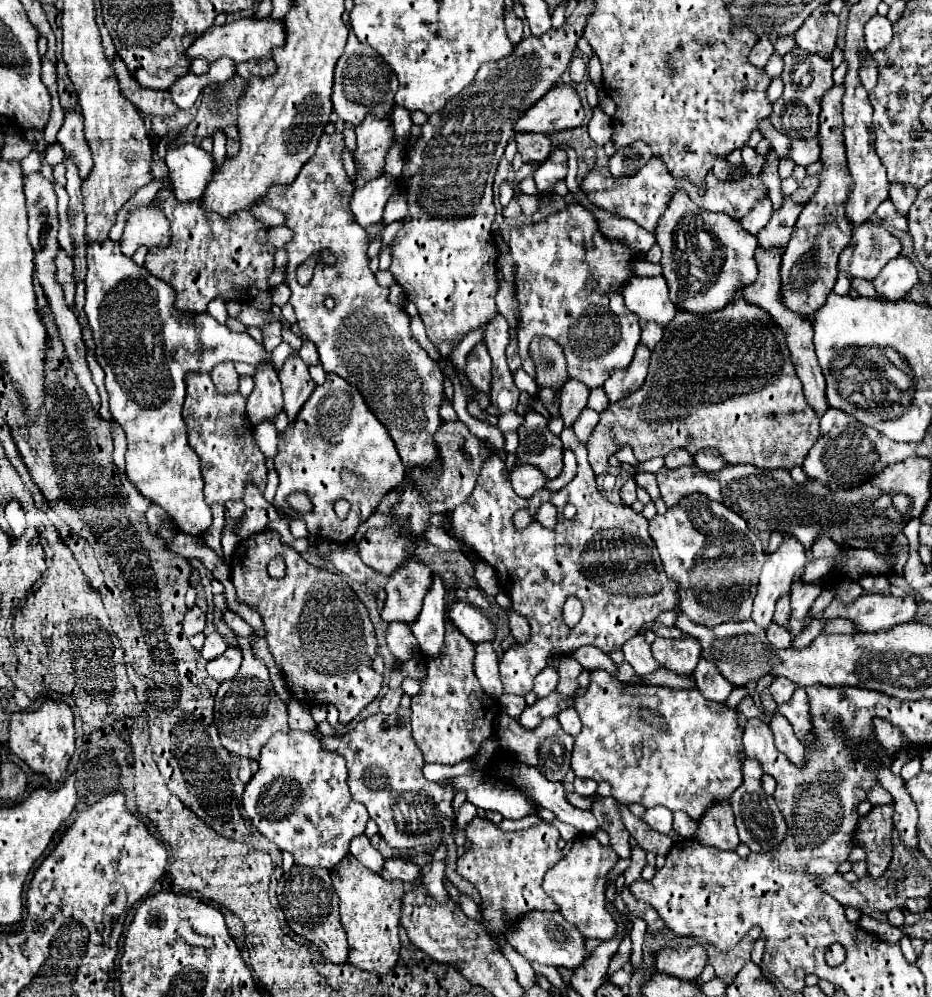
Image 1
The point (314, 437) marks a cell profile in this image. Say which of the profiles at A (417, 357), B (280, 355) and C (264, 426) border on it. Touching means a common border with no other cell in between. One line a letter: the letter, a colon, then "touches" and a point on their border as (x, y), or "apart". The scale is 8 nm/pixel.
A: touches (373, 414)
B: apart
C: touches (277, 446)

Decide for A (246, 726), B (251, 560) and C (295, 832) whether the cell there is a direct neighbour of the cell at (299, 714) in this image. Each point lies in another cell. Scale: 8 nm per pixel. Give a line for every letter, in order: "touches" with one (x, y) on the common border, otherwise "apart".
A: touches (288, 716)
B: touches (301, 703)
C: touches (303, 730)

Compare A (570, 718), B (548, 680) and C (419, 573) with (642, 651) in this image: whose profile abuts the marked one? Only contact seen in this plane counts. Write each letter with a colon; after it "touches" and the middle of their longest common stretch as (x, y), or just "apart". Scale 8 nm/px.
A: apart
B: apart
C: apart

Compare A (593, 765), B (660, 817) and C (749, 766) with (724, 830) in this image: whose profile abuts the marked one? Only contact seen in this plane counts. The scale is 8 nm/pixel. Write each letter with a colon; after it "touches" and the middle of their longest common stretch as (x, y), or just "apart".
A: touches (710, 804)
B: apart
C: touches (734, 820)

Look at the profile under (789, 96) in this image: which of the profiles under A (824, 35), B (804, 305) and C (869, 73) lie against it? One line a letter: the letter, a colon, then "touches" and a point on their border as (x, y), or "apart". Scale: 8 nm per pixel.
A: touches (813, 52)
B: touches (820, 109)
C: apart

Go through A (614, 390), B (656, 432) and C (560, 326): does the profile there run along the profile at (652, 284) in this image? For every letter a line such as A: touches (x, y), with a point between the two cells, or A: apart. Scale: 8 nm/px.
A: apart
B: touches (671, 319)
C: touches (625, 301)

